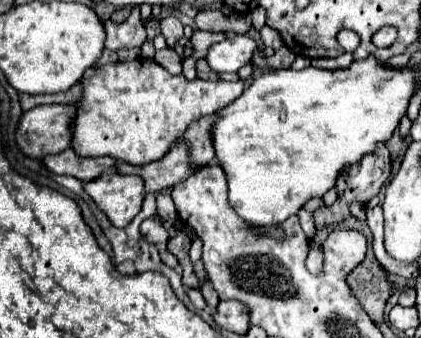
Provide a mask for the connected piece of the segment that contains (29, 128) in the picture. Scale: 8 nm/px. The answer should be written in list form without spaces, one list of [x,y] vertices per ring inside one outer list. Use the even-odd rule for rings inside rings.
[[[39,105],[23,113],[17,127],[17,145],[29,157],[43,159],[73,145],[75,105]]]

